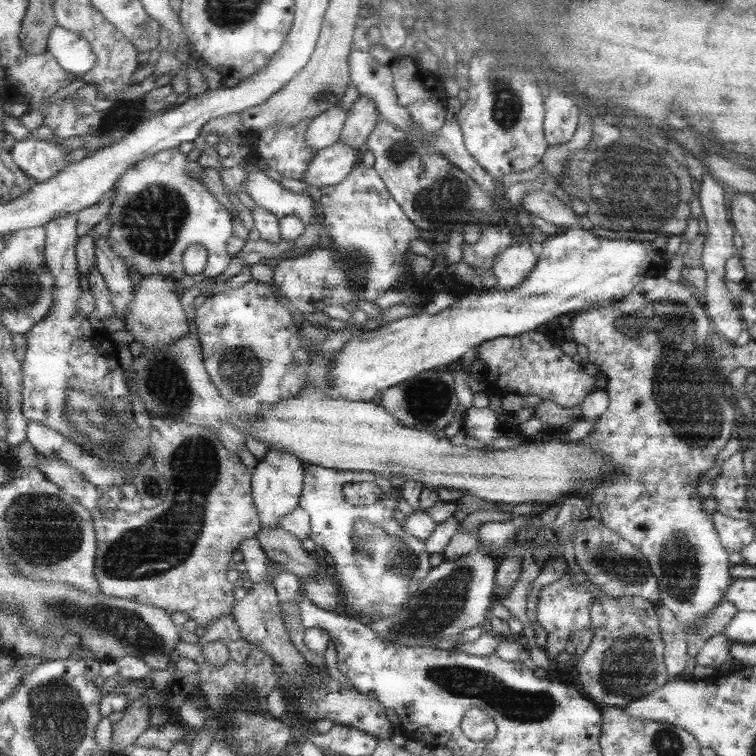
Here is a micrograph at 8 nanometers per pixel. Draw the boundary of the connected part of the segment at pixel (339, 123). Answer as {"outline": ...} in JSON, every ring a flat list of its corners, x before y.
{"outline":[[340,103,323,115,317,116,307,134,308,144,317,154,341,140,349,119,349,110]]}

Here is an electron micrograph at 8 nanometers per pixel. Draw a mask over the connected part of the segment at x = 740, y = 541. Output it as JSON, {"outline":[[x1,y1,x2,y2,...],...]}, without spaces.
{"outline":[[715,511,712,520,722,546,729,552,739,552,755,540,754,525,748,520,730,518]]}

